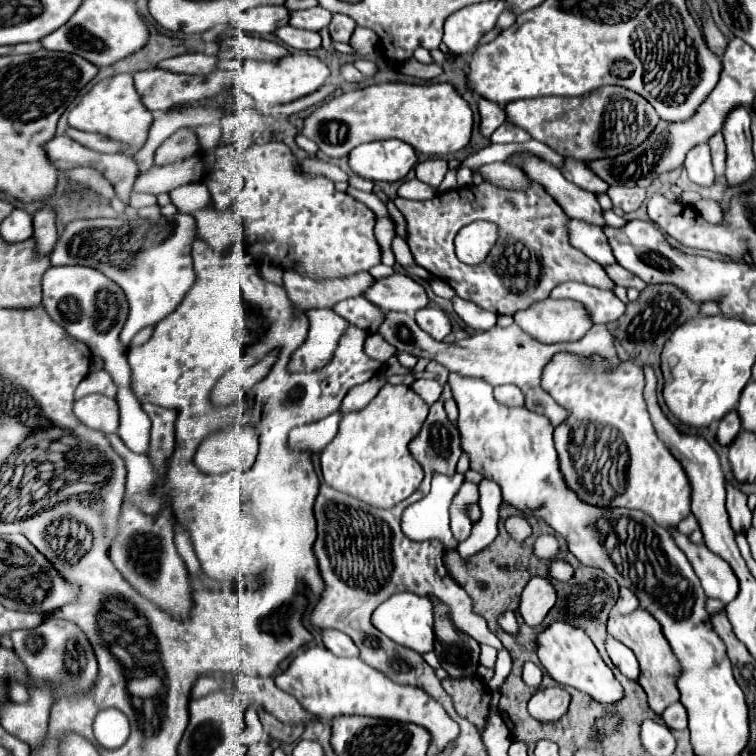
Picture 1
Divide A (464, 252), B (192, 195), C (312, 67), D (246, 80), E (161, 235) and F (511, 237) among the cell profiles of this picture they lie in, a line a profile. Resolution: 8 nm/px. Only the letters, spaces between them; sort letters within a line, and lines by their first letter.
A
B
C D
E
F

